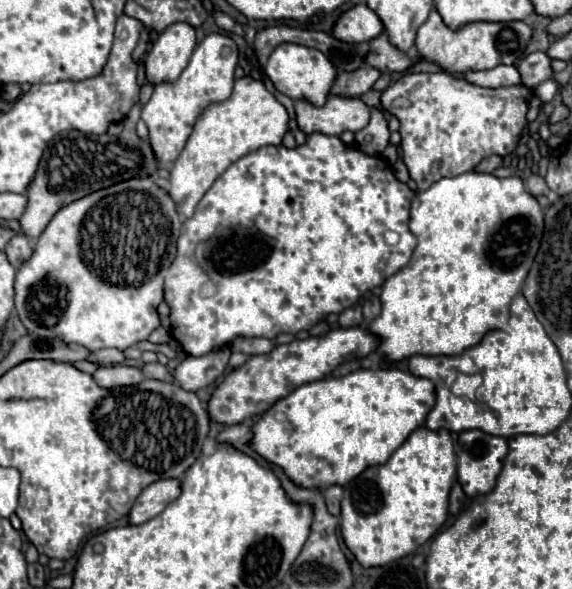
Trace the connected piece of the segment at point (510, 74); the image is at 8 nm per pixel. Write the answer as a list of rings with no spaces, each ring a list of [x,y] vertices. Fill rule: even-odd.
[[[498,65],[486,71],[466,71],[464,79],[472,85],[480,87],[508,87],[508,85],[522,85],[520,71],[514,65]]]

